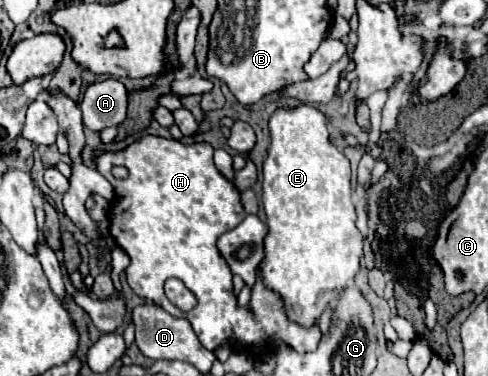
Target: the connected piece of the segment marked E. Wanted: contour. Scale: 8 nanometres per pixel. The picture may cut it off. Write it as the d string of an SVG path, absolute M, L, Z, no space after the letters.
M298 106L294 110L276 110L270 118L272 144L262 168L262 204L268 216L268 234L264 238L264 258L258 272L268 290L278 292L290 322L304 328L318 324L328 304L354 280L360 270L362 234L356 228L356 212L352 206L350 162L342 150L328 142L326 116L314 106Z

